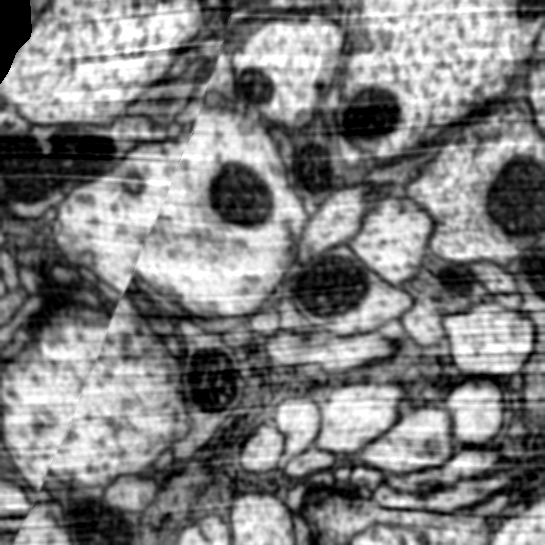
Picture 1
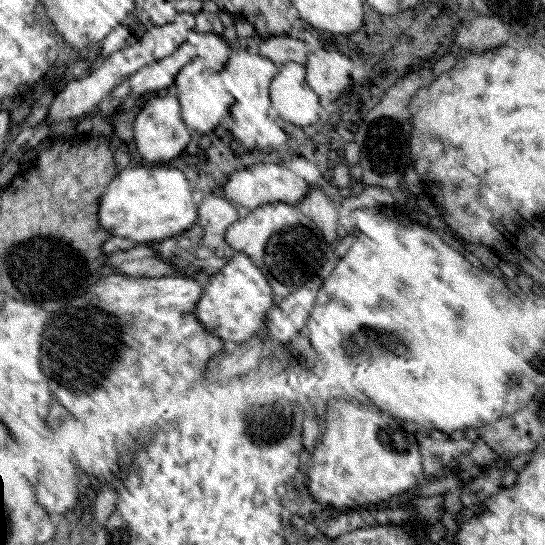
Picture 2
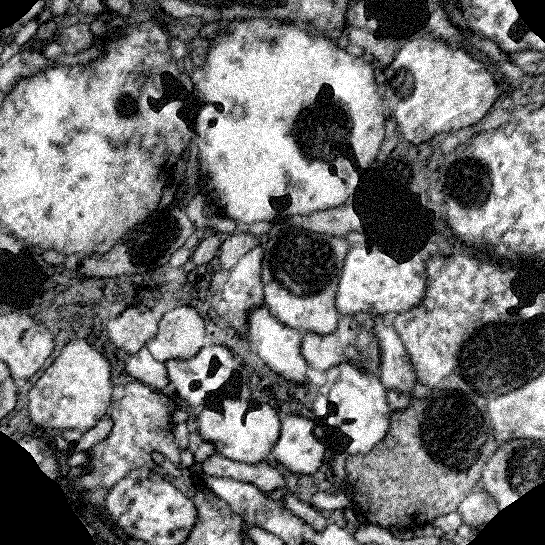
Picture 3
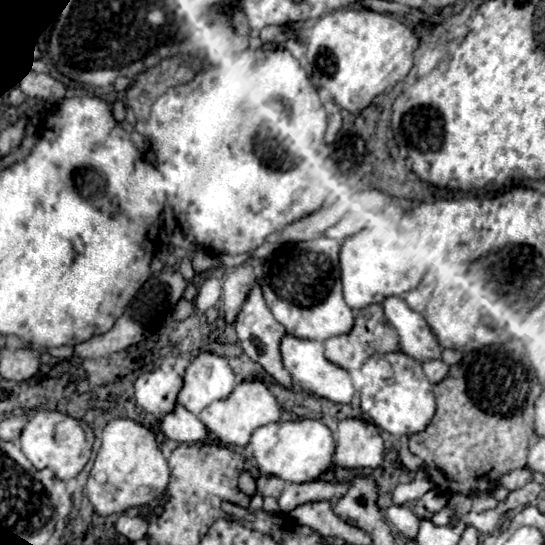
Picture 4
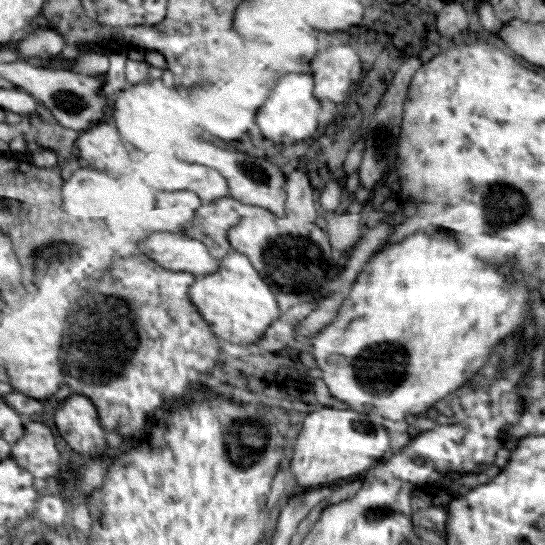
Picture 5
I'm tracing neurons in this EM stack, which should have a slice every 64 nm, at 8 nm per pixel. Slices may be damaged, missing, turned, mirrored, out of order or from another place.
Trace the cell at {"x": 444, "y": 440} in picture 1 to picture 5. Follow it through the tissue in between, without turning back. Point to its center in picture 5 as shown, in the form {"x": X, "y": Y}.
{"x": 147, "y": 115}

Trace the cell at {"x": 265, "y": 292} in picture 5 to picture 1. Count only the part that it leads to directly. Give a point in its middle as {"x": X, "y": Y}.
{"x": 394, "y": 230}

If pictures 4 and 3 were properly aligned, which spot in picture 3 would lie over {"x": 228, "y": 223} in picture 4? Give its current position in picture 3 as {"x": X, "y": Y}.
{"x": 247, "y": 188}

